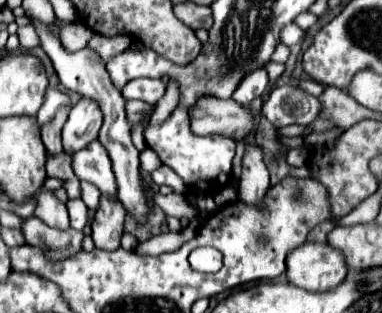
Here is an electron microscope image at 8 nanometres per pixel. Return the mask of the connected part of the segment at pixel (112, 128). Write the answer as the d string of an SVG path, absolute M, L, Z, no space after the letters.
M32 19L30 23L34 25L38 37L40 37L40 47L46 51L46 55L52 59L52 65L60 77L60 83L70 89L76 91L82 97L92 97L94 101L98 101L100 111L104 115L104 125L100 129L100 141L104 141L104 145L108 145L108 153L112 157L112 167L116 173L116 183L118 183L118 199L124 205L126 213L138 223L138 225L146 225L148 221L148 201L144 195L144 187L142 187L142 175L140 175L140 161L138 161L138 149L132 145L130 139L130 123L124 119L124 97L120 93L120 89L116 89L110 81L110 75L104 67L104 63L100 61L100 55L94 53L90 47L84 47L76 53L66 51L60 43L60 39L52 33L50 25Z

